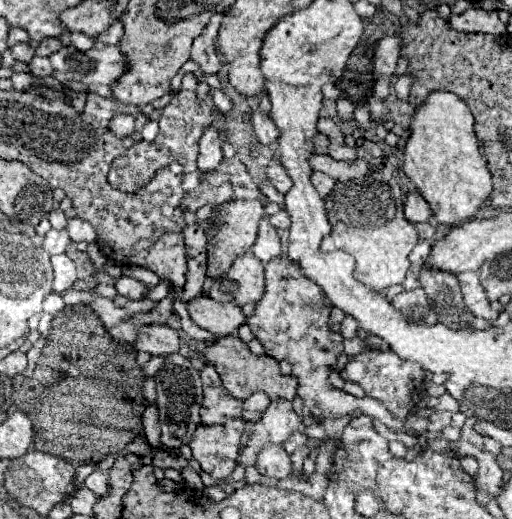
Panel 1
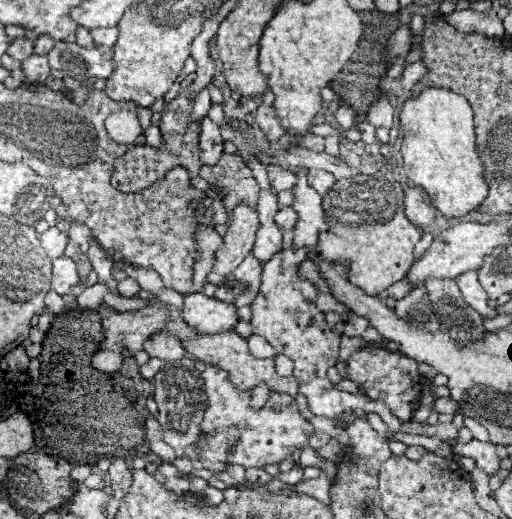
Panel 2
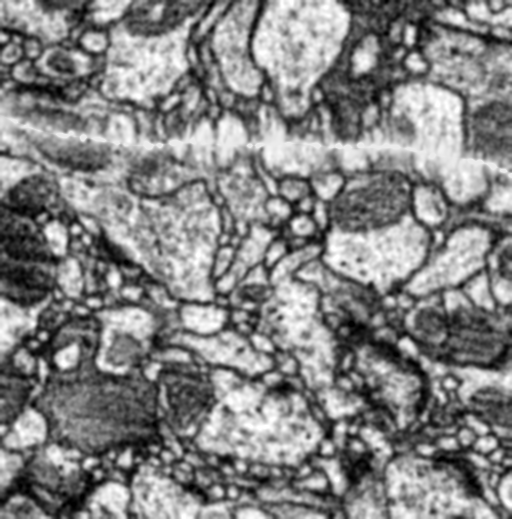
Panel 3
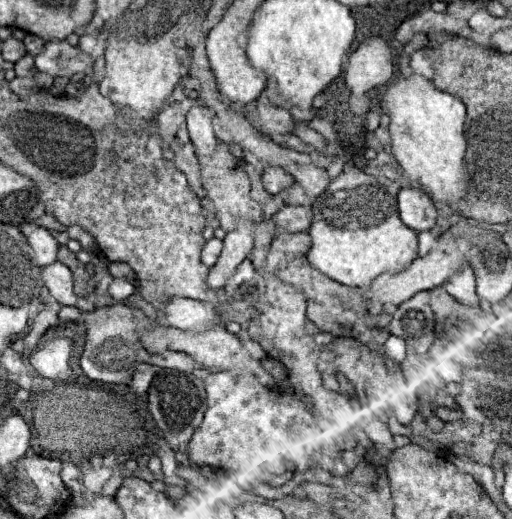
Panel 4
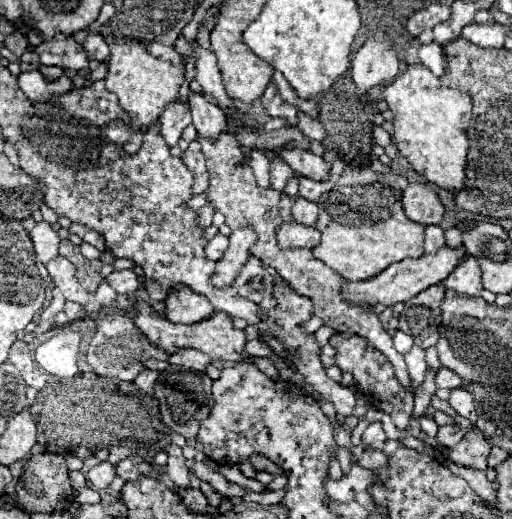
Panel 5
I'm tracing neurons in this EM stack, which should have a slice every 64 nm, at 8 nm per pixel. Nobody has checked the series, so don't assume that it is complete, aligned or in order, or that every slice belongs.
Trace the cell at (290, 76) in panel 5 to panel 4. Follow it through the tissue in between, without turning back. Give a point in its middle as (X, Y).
(298, 39)

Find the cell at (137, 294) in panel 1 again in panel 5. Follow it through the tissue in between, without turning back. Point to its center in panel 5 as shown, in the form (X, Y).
(125, 282)

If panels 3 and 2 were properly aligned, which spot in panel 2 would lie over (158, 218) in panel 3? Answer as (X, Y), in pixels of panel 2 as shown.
(147, 210)

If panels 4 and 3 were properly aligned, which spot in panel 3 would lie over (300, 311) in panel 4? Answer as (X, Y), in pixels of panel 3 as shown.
(312, 307)

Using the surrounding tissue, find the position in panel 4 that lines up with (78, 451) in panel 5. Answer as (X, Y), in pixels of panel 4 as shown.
(72, 455)

